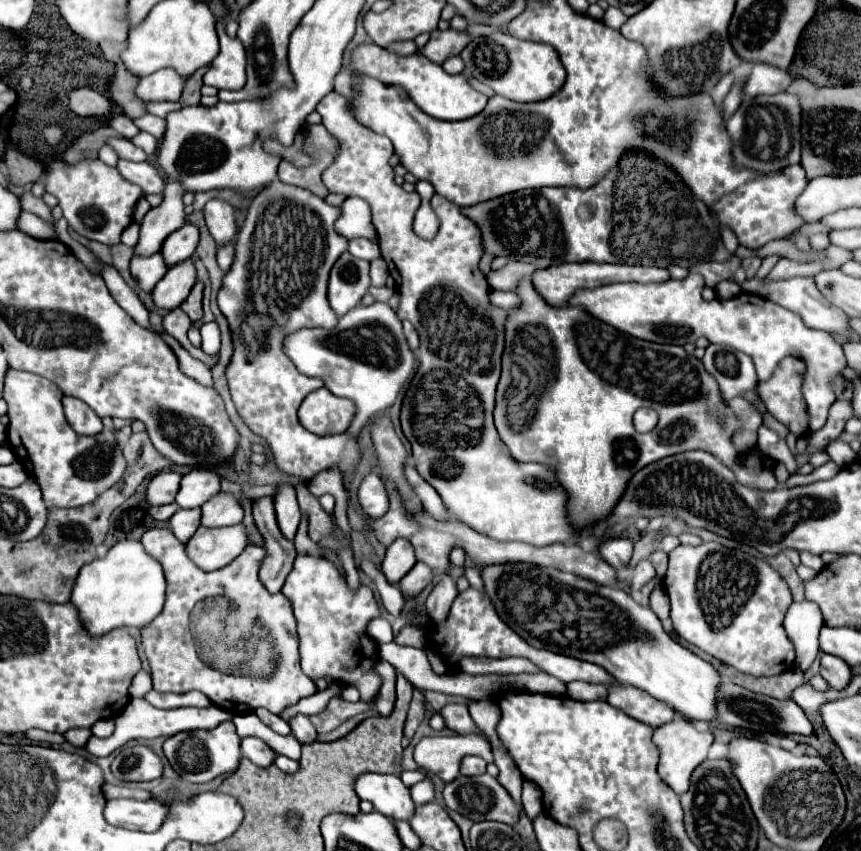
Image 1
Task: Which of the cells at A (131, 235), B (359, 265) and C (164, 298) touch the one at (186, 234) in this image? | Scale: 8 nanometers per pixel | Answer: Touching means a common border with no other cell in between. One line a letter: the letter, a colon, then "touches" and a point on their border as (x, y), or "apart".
A: apart
B: apart
C: touches (179, 262)

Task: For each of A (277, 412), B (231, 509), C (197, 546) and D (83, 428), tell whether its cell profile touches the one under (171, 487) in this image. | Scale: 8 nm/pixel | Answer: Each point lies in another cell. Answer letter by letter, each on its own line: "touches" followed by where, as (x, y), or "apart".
A: apart
B: apart
C: apart
D: apart

